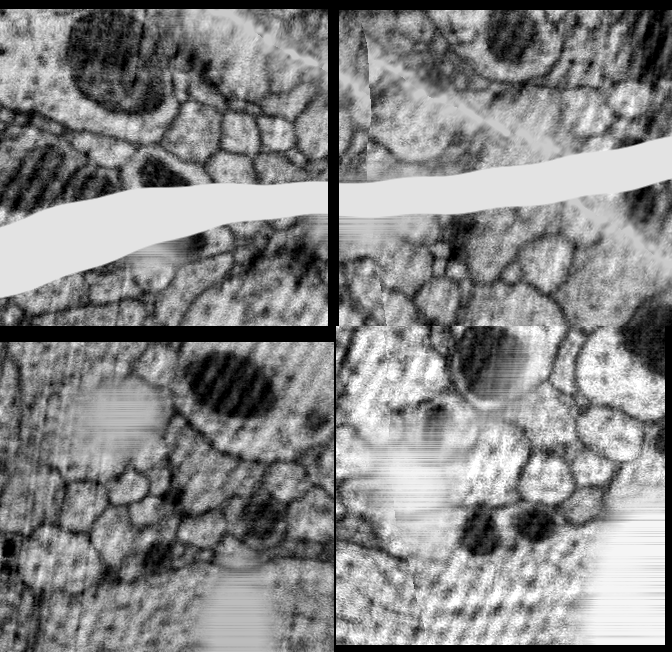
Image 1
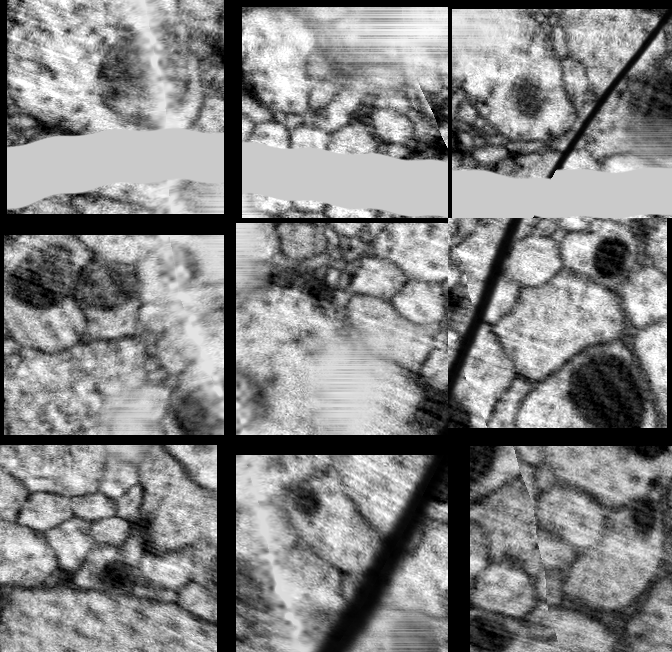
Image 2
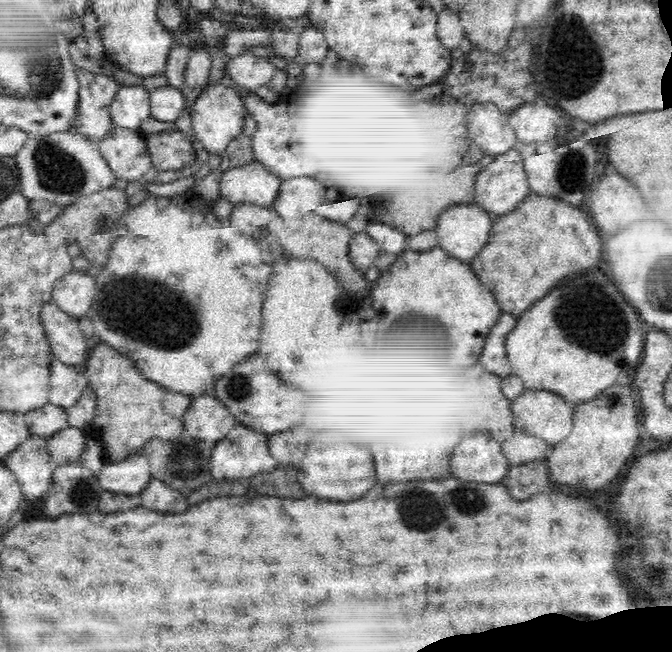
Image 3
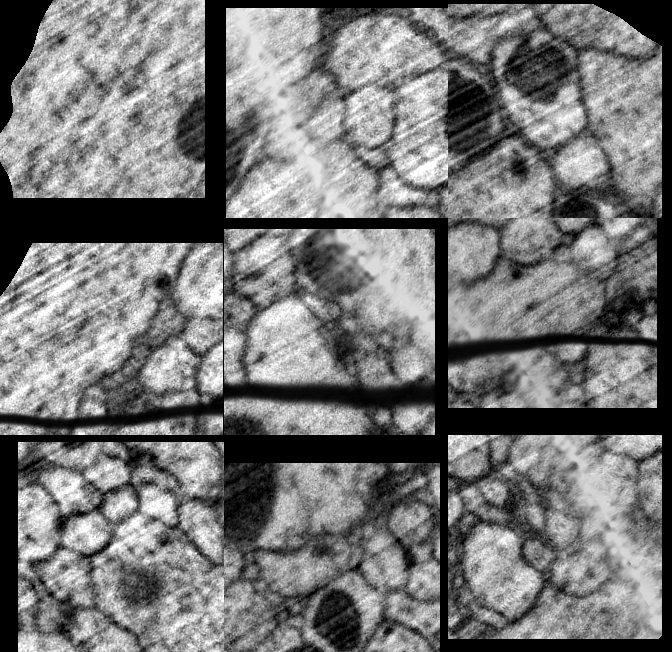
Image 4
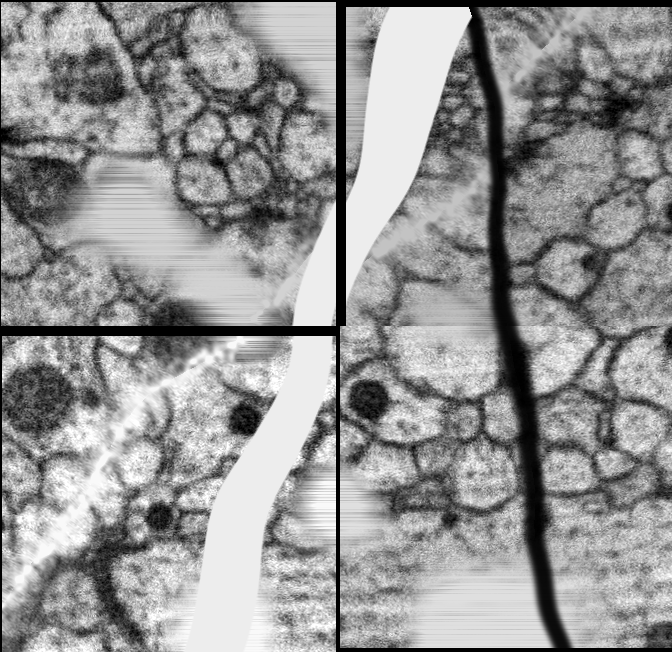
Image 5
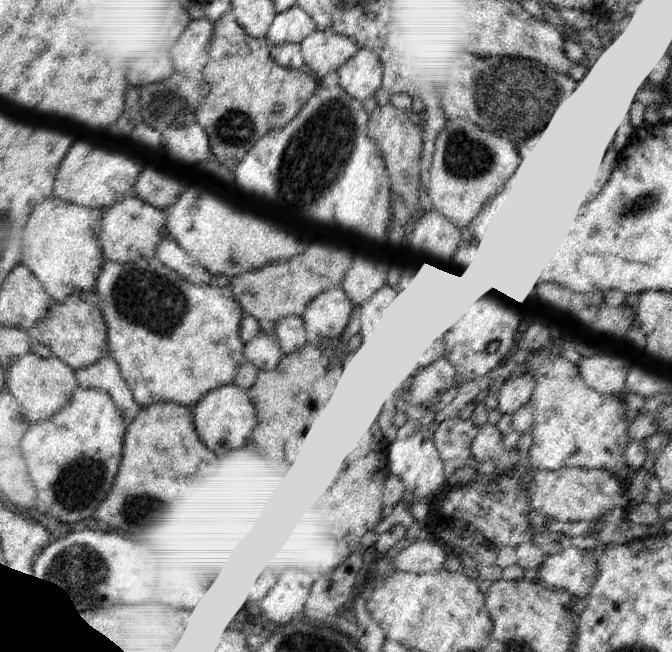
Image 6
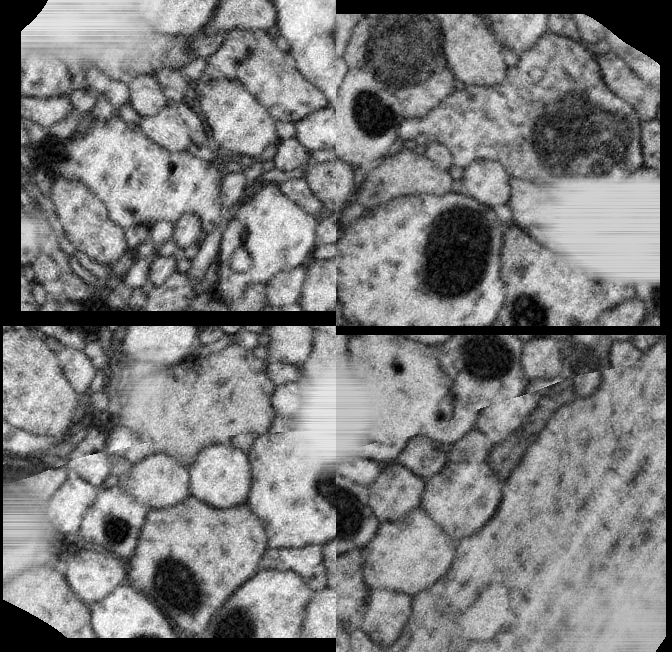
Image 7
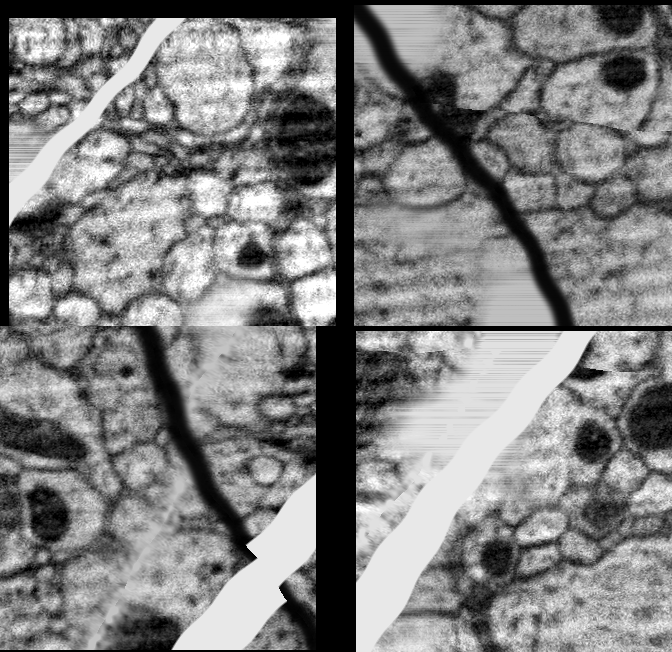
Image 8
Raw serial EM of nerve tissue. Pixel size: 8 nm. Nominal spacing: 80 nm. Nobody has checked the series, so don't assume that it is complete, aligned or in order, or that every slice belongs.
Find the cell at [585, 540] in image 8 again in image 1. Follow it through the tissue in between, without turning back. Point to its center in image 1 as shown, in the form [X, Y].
[229, 553]

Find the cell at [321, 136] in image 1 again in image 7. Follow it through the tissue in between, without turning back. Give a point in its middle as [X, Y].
[280, 235]

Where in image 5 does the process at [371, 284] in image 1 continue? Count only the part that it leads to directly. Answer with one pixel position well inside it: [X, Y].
[422, 251]

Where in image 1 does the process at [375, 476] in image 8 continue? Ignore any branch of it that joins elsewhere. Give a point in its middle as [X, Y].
[85, 501]

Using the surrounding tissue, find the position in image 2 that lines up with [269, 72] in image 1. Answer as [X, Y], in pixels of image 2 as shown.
[305, 81]

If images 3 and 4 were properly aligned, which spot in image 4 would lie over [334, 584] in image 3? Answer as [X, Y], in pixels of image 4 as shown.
[89, 179]

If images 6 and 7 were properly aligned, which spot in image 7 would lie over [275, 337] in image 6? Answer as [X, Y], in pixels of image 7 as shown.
[296, 387]

